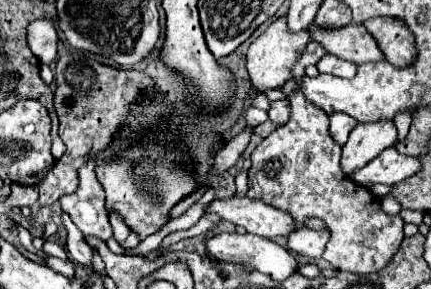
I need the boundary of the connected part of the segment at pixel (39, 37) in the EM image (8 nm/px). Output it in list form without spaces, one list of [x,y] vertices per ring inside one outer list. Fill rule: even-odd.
[[[37,19],[31,23],[27,27],[27,43],[43,65],[51,65],[57,59],[57,33],[53,21]]]

